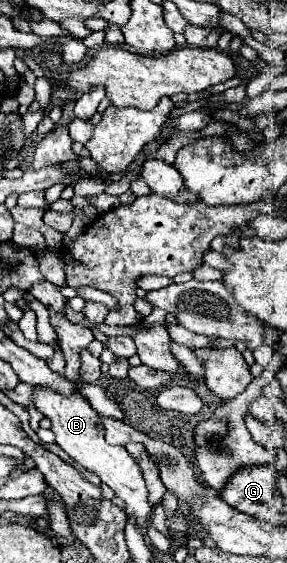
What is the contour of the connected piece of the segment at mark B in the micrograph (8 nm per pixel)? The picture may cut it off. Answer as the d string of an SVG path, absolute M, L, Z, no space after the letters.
M45 386L35 388L33 400L37 410L43 416L51 418L51 430L57 436L55 442L85 470L95 472L103 480L103 484L107 484L115 492L115 496L119 496L125 502L125 512L129 516L135 516L139 530L143 532L143 536L147 536L149 528L153 526L153 504L149 502L149 492L141 468L137 466L137 460L123 446L111 446L105 442L101 434L101 426L97 426L97 414L89 406L89 402L81 394L73 394L65 398Z

